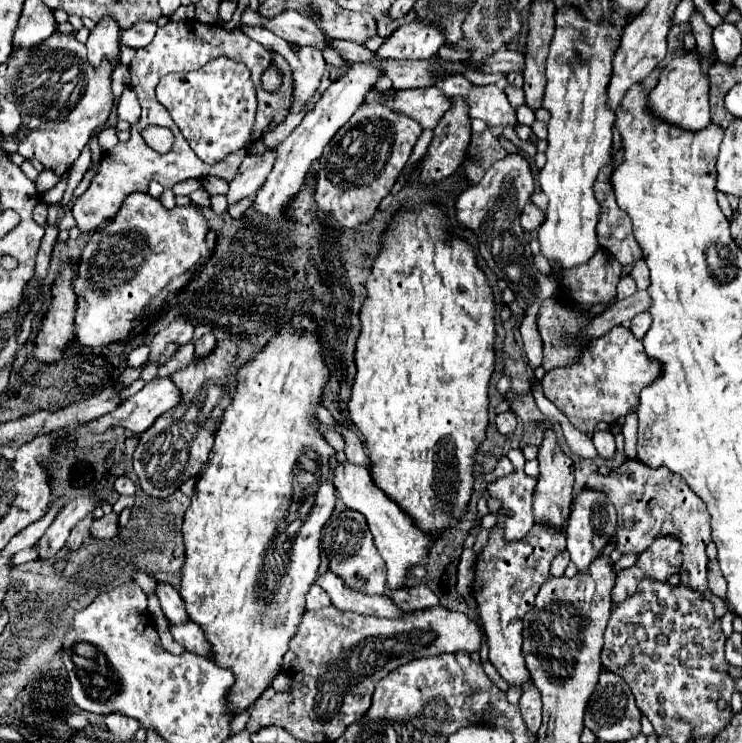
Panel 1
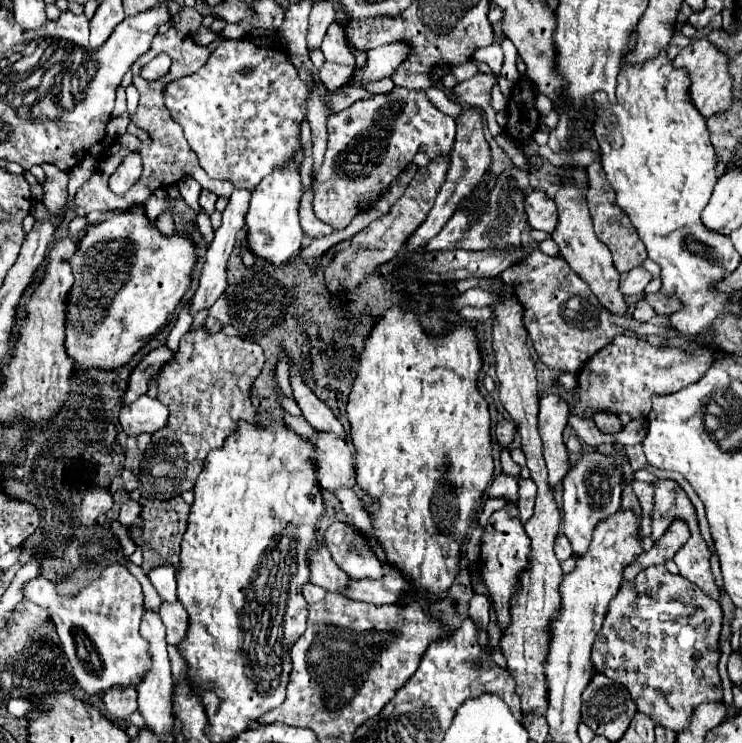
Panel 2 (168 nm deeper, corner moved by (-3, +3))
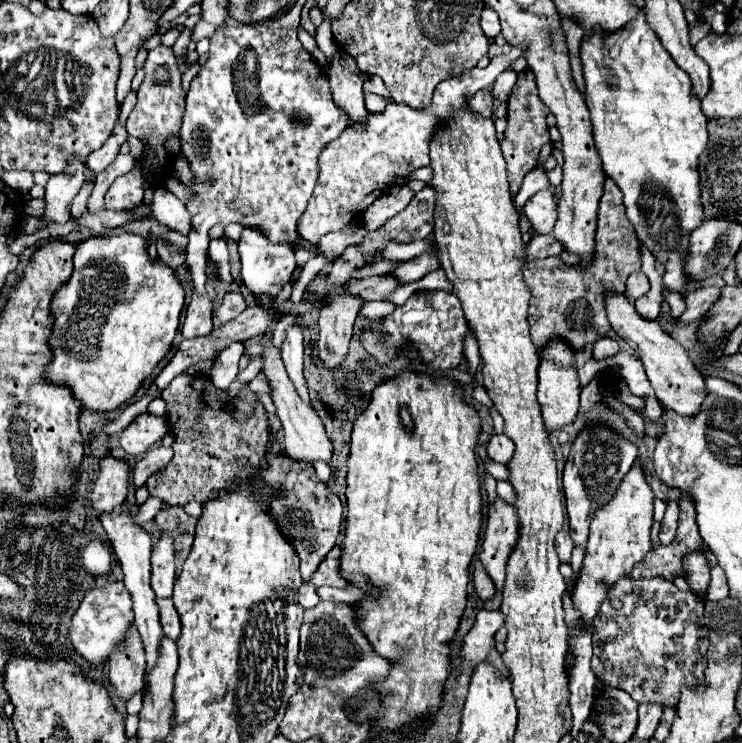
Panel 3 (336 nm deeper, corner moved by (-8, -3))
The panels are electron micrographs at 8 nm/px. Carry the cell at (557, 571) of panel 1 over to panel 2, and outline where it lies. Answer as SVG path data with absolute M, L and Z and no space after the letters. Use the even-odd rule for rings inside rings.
M559 534L559 536L557 536L557 540L555 540L555 554L557 554L557 558L559 558L561 562L573 556L571 544L569 544L569 540L567 540L563 534Z

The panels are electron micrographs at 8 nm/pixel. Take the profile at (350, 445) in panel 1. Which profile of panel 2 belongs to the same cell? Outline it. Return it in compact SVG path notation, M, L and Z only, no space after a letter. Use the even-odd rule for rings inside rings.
M289 364L289 380L291 380L291 388L293 388L293 396L297 406L303 412L303 418L315 428L315 430L323 430L323 432L333 432L339 438L345 438L345 430L341 426L341 422L335 418L335 414L311 392L311 388L305 384L303 374Z

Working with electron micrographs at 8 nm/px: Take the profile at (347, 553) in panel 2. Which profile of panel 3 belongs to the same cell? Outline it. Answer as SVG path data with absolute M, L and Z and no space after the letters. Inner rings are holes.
M334 546L328 552L328 556L320 562L320 568L316 570L316 576L310 580L314 586L334 586L334 588L348 588L348 586L352 586L340 574L340 554L342 554L340 546Z

